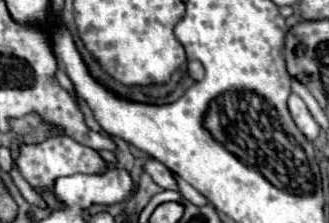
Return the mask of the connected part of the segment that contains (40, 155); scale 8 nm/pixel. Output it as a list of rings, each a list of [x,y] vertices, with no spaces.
[[[50,136],[42,144],[22,146],[16,164],[22,172],[22,176],[30,182],[30,186],[42,186],[42,188],[52,188],[52,184],[58,176],[68,176],[68,174],[76,174],[76,172],[100,174],[106,170],[106,162],[98,156],[96,150],[76,144],[68,136]]]

